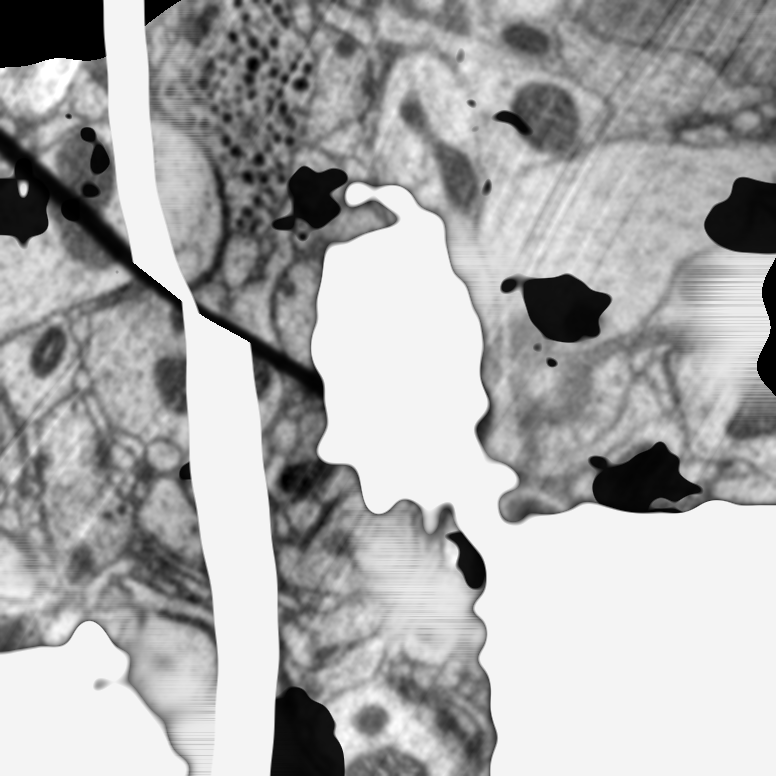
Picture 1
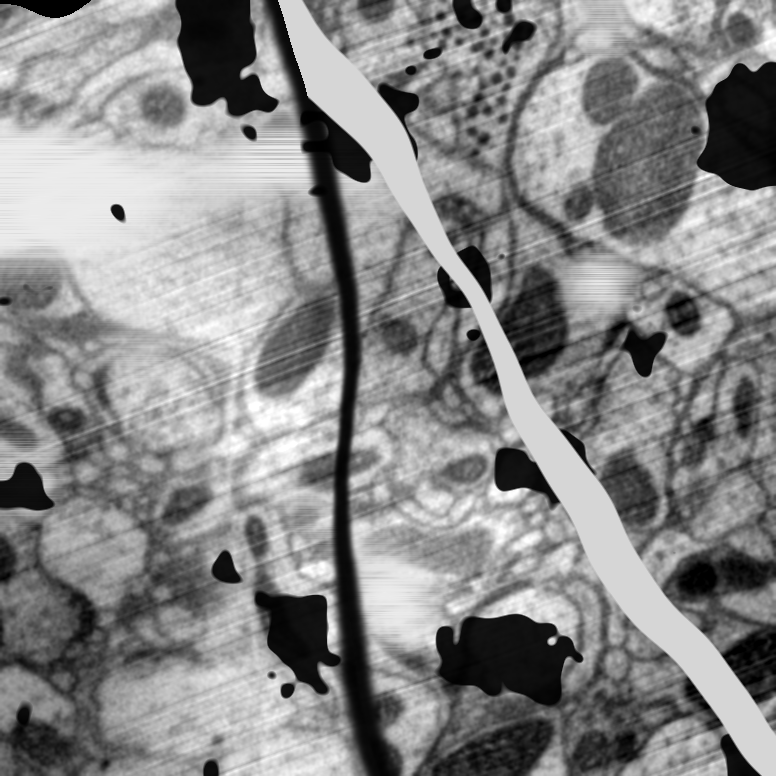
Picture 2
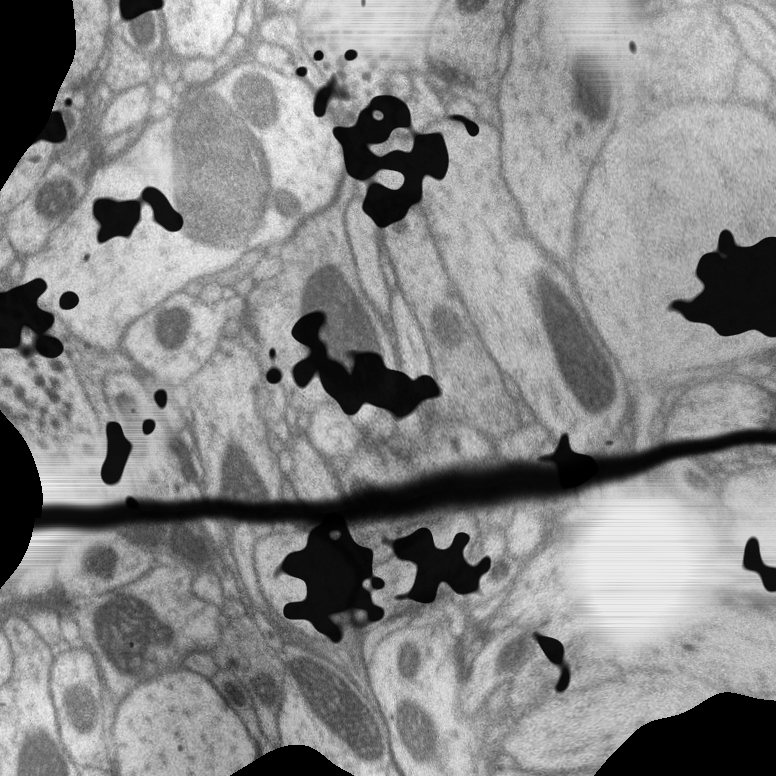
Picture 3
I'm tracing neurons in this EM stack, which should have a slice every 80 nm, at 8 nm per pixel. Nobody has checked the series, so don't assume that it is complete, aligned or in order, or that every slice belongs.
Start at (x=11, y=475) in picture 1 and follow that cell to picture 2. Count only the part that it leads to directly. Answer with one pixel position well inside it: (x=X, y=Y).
(x=700, y=409)

